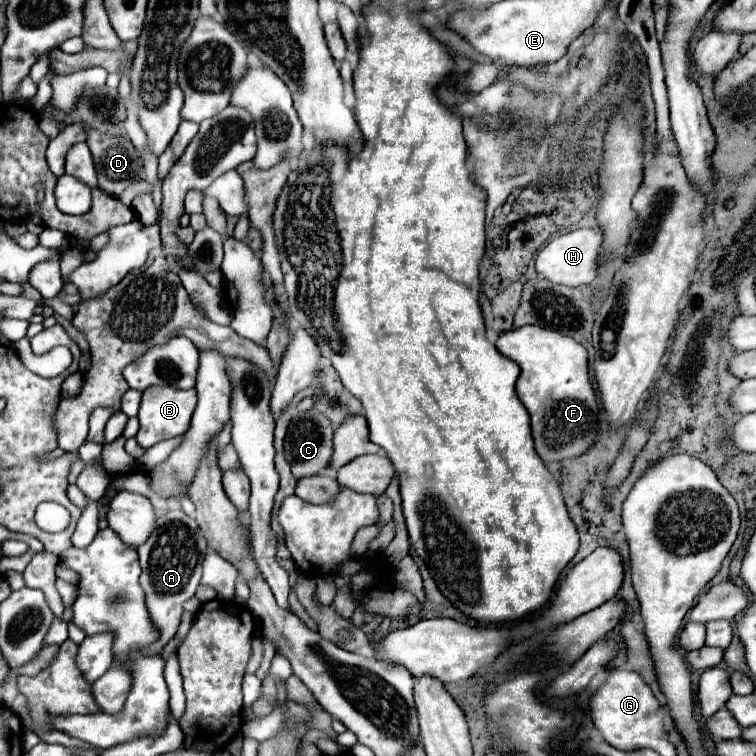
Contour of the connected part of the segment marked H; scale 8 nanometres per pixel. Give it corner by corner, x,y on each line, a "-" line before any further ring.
579,228
567,234
561,234
553,238
545,248
537,254
535,270
539,276
543,276
549,282
563,284
563,286
581,286
581,284
591,284
595,280
595,264
599,258
599,246
601,246
601,230
589,230
589,228

